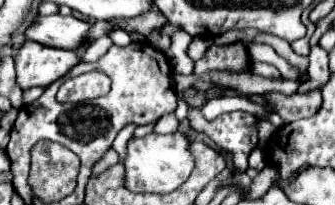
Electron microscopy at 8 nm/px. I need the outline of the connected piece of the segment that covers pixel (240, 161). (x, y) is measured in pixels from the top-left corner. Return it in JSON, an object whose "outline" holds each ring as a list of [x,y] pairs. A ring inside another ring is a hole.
{"outline":[[[189,109],[191,127],[197,133],[205,133],[211,143],[225,149],[231,155],[235,171],[247,171],[247,157],[257,147],[257,129],[255,117],[245,111],[225,113],[213,121],[205,121],[201,111]]]}

